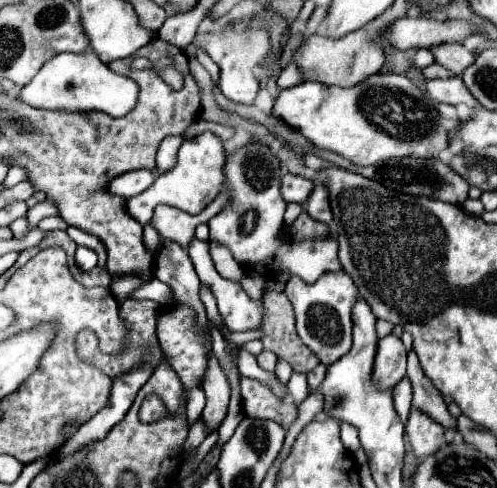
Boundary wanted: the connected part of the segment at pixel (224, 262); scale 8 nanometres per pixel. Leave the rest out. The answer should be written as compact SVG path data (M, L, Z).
M209 245L209 253L213 257L213 263L215 263L217 273L223 279L229 279L229 281L239 283L245 277L243 267L231 257L231 253L227 253L227 249L223 249L221 245Z

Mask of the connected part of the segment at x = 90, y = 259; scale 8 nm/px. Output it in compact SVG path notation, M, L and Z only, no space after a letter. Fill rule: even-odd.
M77 247L75 261L77 261L77 267L79 267L81 271L91 271L91 269L97 265L95 253L91 253L91 249L85 249L85 247Z

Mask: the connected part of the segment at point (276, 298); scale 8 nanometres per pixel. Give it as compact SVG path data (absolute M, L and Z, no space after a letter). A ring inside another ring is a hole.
M267 291L263 294L262 302L263 323L259 329L264 349L272 351L279 358L287 359L293 371L309 373L315 369L319 359L295 335L294 311L285 293Z

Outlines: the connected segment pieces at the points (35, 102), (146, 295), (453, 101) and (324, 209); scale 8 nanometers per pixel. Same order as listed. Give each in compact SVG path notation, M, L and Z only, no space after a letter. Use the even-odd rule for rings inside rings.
M91 51L75 55L75 53L61 53L55 55L47 65L41 67L41 71L31 79L29 85L25 85L17 99L31 105L31 107L43 107L43 109L63 109L63 111L89 111L97 109L111 117L123 117L127 111L131 111L137 103L137 83L133 79L127 79L125 75L113 73L99 57Z
M152 278L148 283L141 285L139 289L135 289L127 299L135 299L135 301L145 301L145 299L153 299L159 305L171 305L171 301L167 299L167 285L163 285L157 278Z
M461 77L427 81L427 91L435 103L447 103L447 105L461 105L463 103L467 107L479 105L475 101L475 97L471 97L471 93L467 93L467 87L463 85Z
M315 185L313 187L313 193L311 193L311 197L307 199L307 203L305 203L305 211L313 217L313 219L317 219L317 221L321 221L321 223L331 223L333 221L333 215L331 215L331 209L329 209L329 205L327 205L327 189L323 189L323 185Z

